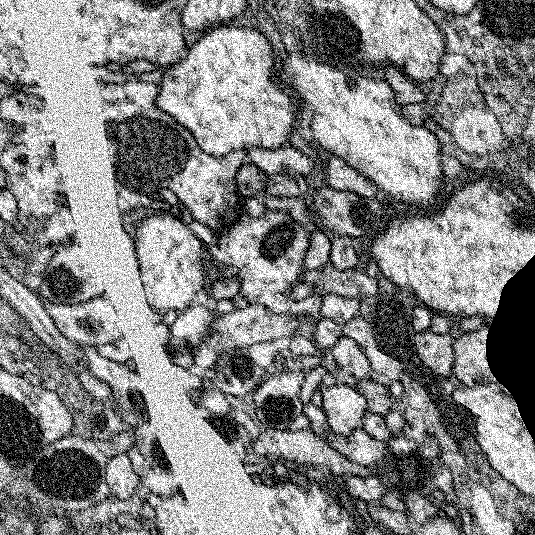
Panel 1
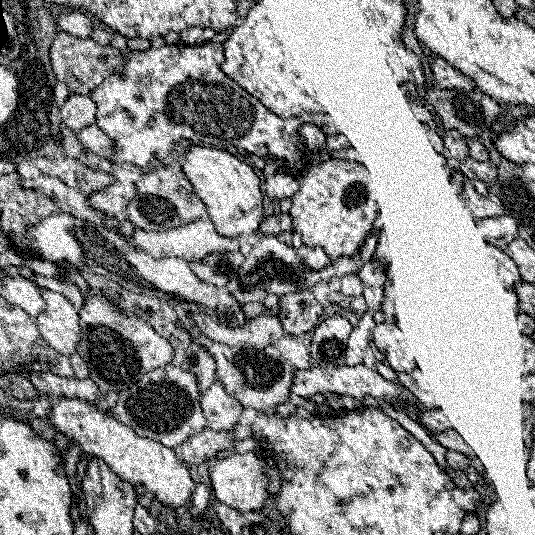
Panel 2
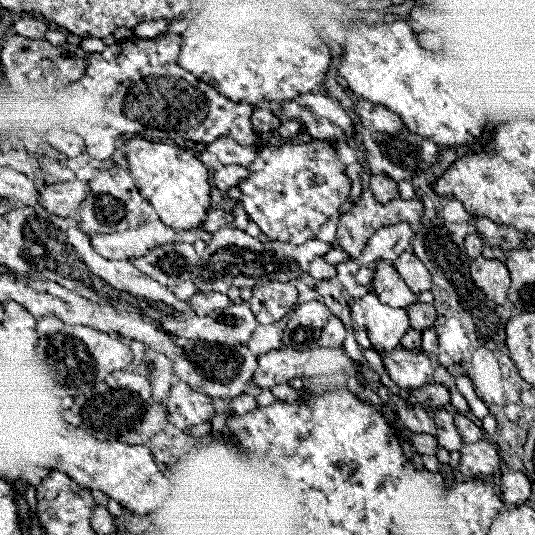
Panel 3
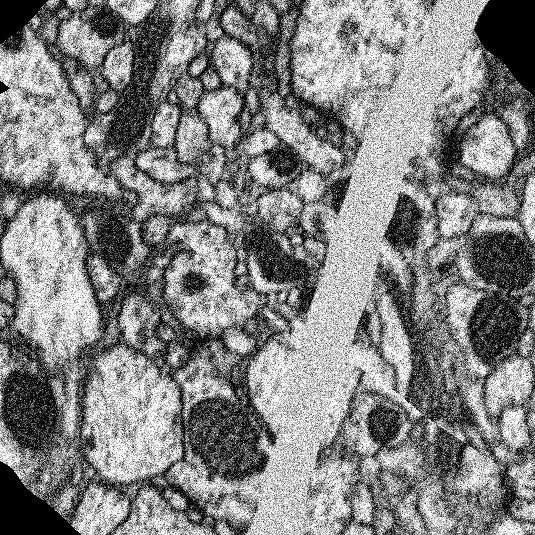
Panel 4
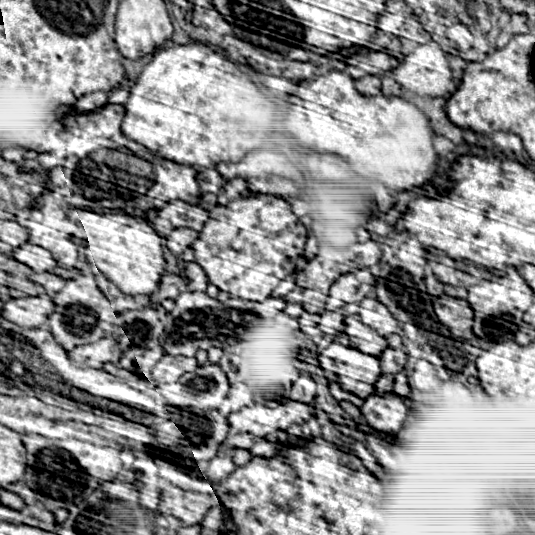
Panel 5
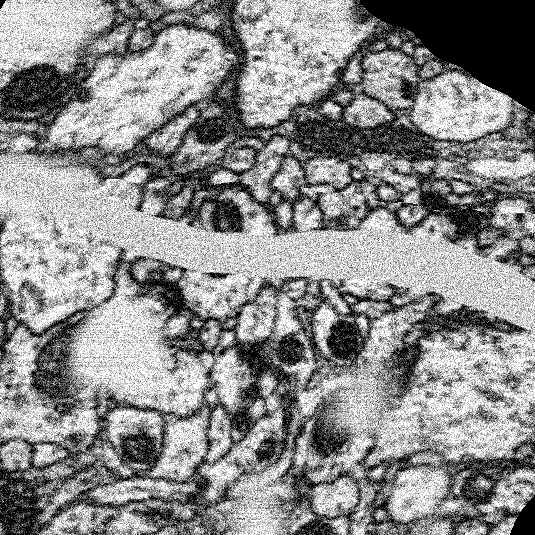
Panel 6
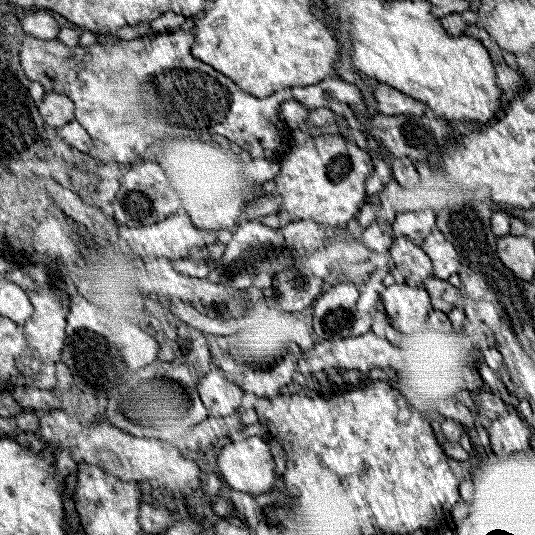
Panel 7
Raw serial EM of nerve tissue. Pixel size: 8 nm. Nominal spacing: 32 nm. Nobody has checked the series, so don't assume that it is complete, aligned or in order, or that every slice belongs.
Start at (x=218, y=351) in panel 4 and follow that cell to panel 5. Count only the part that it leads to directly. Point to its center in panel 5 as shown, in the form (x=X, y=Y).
(x=182, y=216)

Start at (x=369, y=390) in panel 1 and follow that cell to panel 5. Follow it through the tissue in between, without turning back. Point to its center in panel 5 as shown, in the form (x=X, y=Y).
(x=393, y=361)

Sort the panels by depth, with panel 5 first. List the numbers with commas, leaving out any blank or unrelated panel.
5, 3, 4, 2, 7, 6, 1

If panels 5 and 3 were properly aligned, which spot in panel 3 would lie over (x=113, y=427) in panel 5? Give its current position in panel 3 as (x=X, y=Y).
(x=129, y=320)

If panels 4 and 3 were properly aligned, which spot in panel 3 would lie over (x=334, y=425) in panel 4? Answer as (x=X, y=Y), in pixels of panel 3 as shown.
(x=142, y=172)

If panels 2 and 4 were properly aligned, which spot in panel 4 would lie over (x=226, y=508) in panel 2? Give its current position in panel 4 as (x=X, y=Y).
(x=515, y=137)

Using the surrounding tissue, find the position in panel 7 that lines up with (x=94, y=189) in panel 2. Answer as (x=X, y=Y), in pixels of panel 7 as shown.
(x=83, y=185)

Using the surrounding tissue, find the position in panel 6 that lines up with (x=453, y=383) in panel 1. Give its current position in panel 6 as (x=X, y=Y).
(x=401, y=115)

